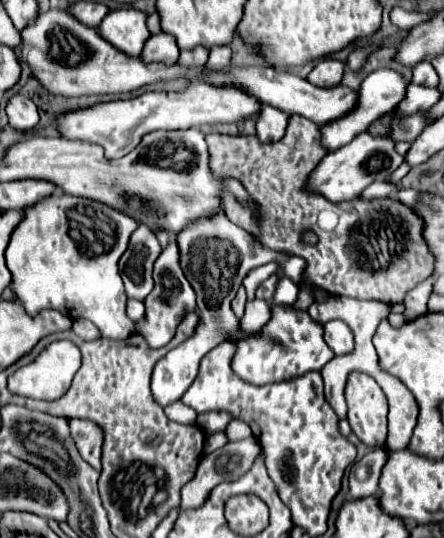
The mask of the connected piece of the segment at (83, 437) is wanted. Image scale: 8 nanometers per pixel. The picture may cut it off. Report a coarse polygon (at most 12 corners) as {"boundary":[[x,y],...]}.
{"boundary":[[70,418],[80,456],[100,470],[102,432],[90,420]]}

